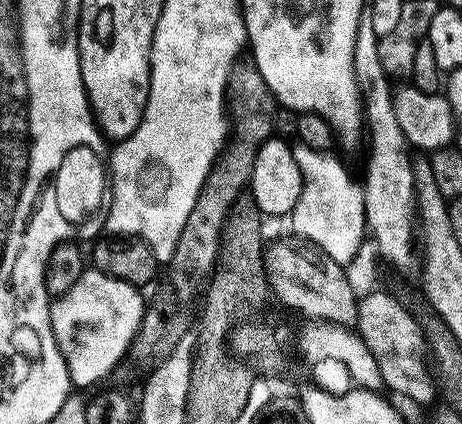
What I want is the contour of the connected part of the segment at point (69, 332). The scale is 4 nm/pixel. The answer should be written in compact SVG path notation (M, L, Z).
M88 268L68 292L51 303L54 340L62 352L73 387L92 386L124 362L124 353L131 348L132 341L137 341L146 313L140 294L143 293L129 282Z

